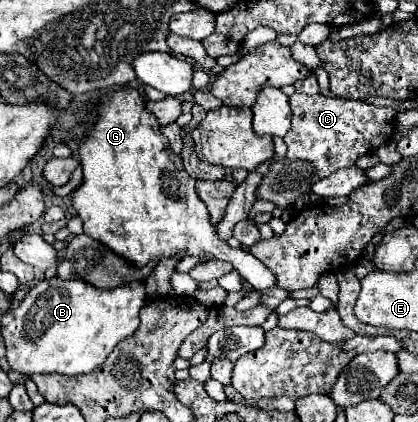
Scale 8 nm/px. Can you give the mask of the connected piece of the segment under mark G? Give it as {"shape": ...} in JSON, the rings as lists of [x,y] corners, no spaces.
{"shape":[[[127,88],[109,92],[99,98],[97,120],[89,128],[89,134],[79,142],[79,158],[83,166],[83,184],[73,192],[73,208],[83,220],[83,232],[95,240],[103,240],[109,248],[115,248],[119,256],[127,256],[131,264],[145,266],[153,258],[171,256],[203,256],[207,260],[229,262],[241,278],[245,278],[255,290],[269,290],[277,286],[275,274],[271,274],[255,256],[243,248],[231,248],[227,242],[215,236],[209,222],[209,210],[195,192],[195,180],[187,176],[181,164],[181,156],[169,150],[167,138],[161,134],[157,118],[145,108],[145,100],[139,90]]]}

